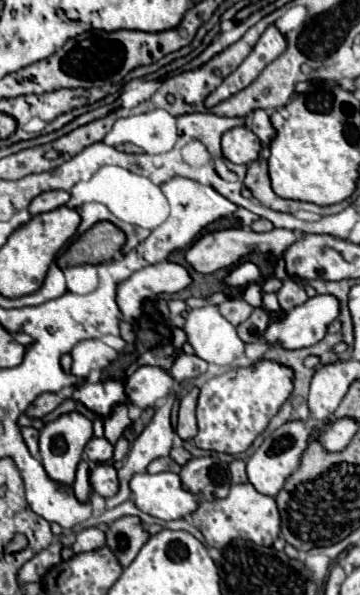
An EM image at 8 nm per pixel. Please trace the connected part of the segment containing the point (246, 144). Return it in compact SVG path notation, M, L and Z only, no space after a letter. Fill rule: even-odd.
M233 127L223 133L223 155L233 163L253 163L261 151L261 139L249 127Z

